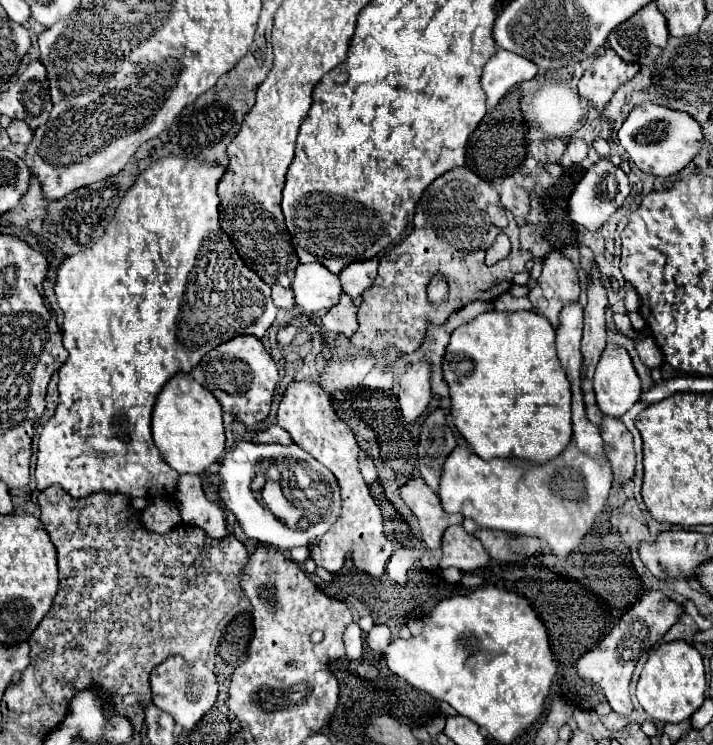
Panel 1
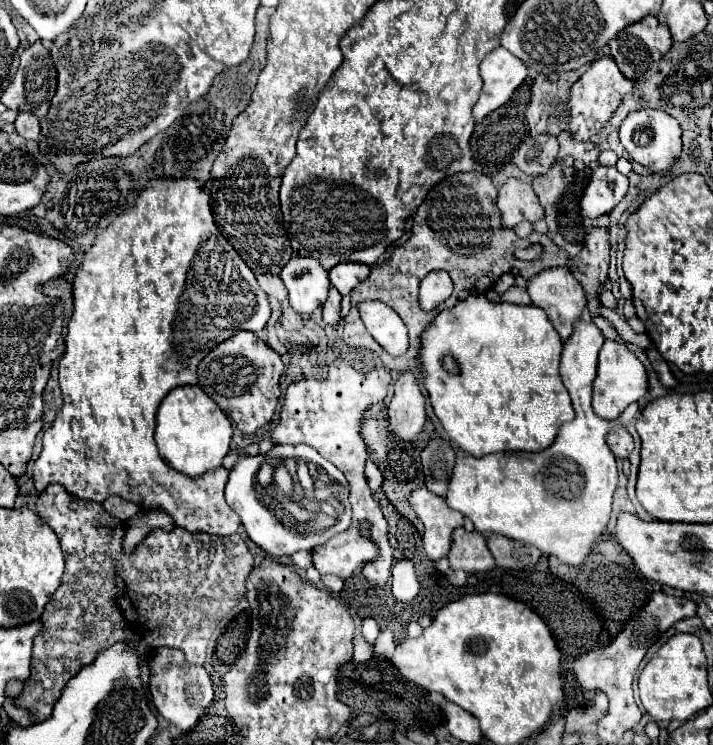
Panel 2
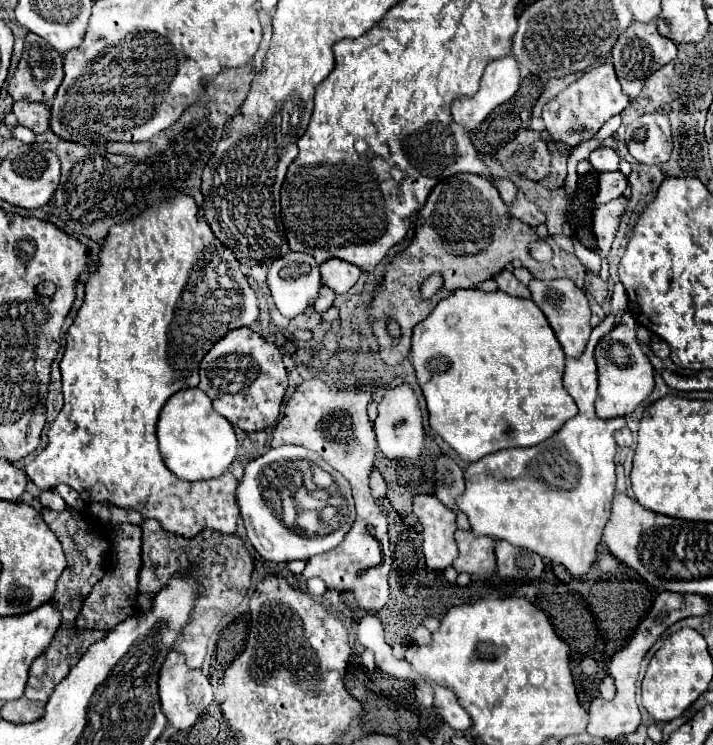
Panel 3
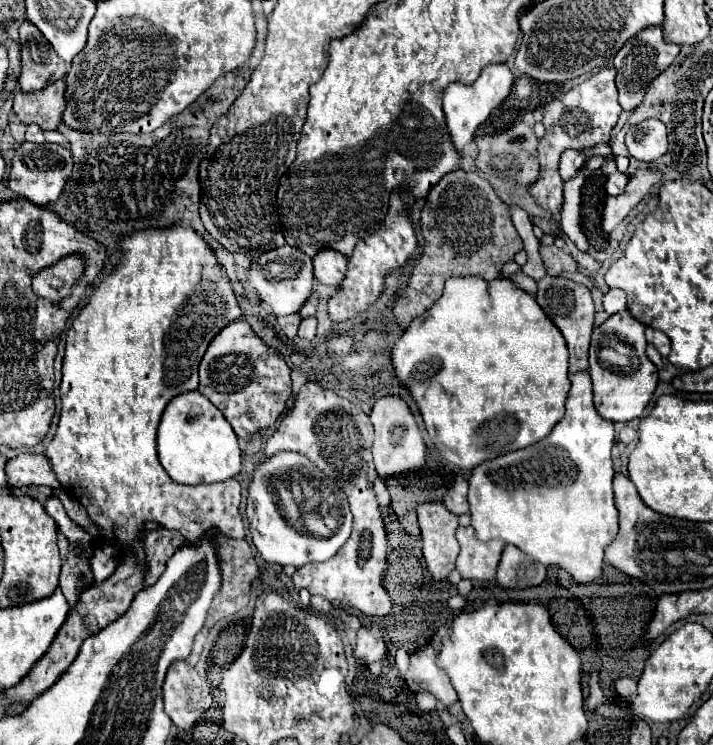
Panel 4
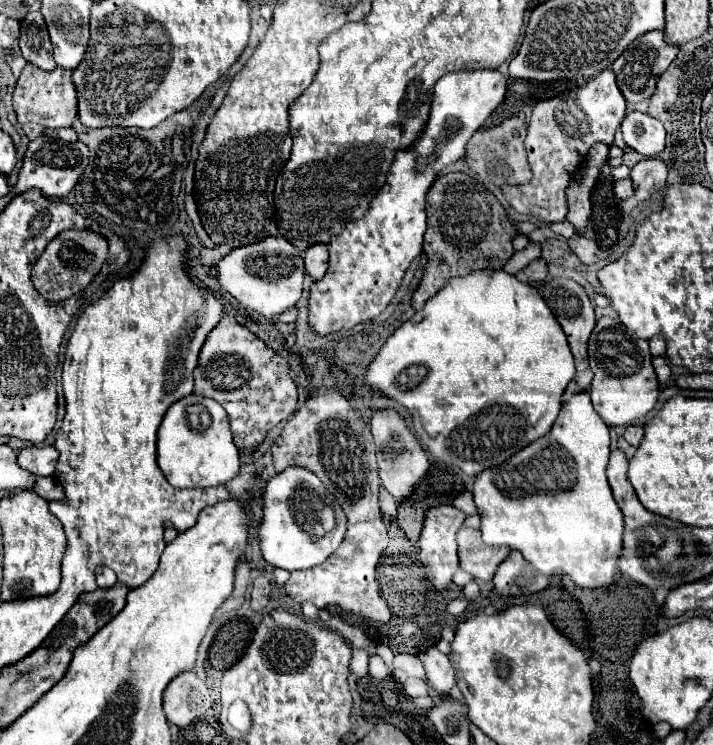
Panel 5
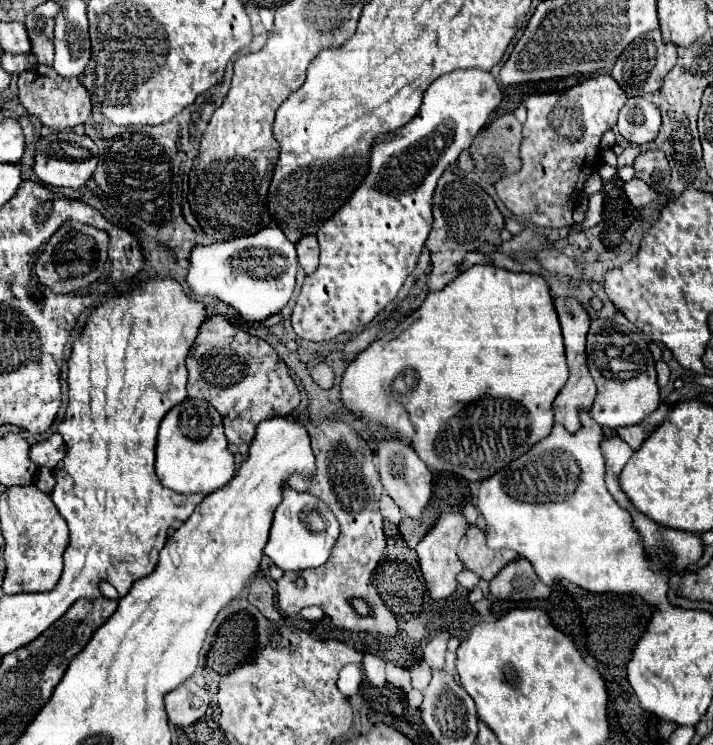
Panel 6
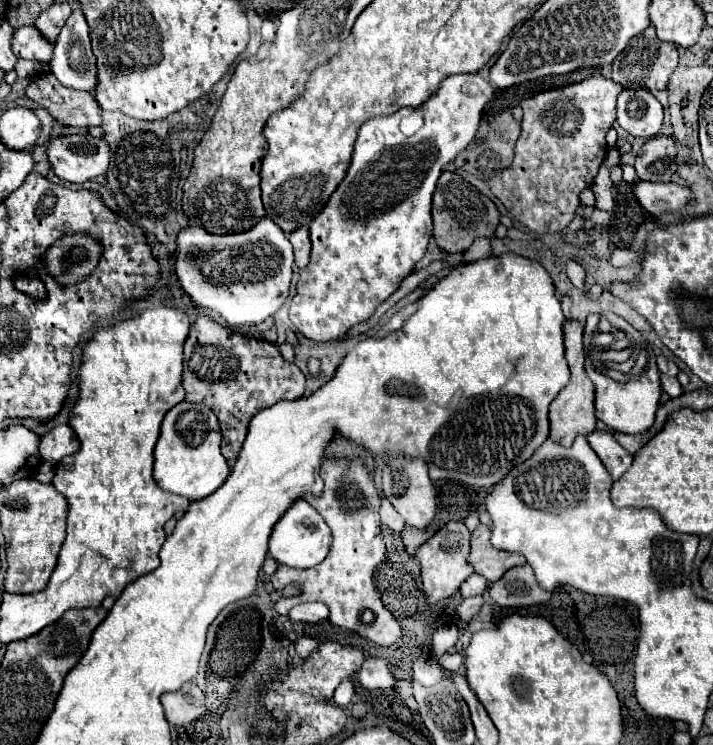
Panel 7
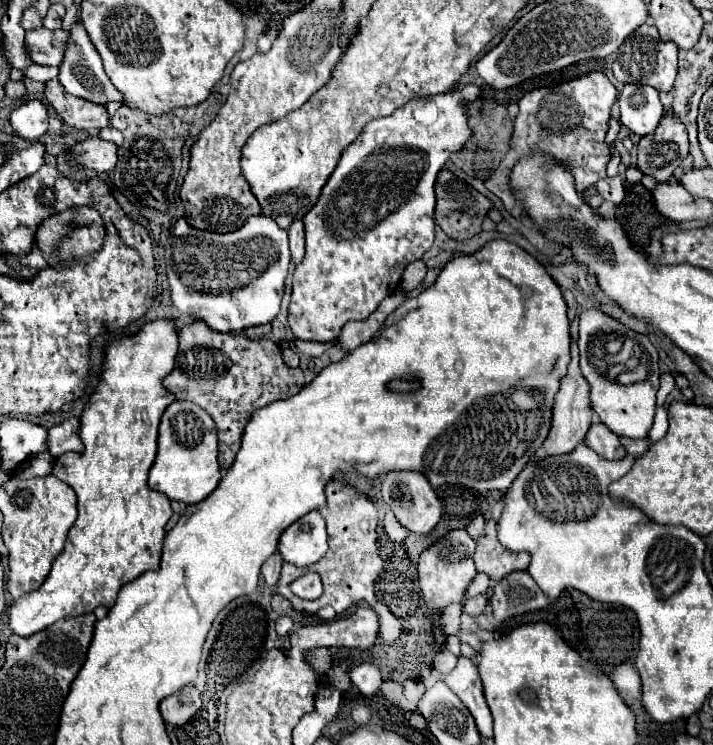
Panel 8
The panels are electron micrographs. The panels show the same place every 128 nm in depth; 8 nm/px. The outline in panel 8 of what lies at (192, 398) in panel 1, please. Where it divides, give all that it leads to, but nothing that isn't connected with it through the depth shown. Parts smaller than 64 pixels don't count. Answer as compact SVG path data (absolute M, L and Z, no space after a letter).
M172 402L162 414L158 430L158 454L148 476L150 488L164 492L170 500L198 504L218 486L218 482L220 466L214 420L206 410L192 402Z

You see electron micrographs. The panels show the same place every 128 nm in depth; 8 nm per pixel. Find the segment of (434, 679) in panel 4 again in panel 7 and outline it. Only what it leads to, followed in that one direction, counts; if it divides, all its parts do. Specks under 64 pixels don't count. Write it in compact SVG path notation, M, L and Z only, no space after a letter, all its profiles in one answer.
M444 626L444 628L438 628L432 636L432 654L434 658L438 658L440 654L448 652L458 640L458 628L456 626Z

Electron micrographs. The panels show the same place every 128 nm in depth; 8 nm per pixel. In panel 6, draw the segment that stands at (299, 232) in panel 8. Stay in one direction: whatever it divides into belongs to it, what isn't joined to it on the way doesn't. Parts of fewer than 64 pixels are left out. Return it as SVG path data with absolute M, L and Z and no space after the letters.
M302 236L296 242L296 252L298 252L298 264L306 274L312 274L318 266L318 242L314 236Z

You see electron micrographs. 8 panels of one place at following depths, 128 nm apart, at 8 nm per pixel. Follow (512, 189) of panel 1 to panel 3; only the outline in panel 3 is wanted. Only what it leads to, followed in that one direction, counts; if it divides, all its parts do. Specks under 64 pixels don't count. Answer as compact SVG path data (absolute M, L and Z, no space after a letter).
M518 192L518 200L516 200L516 204L514 204L508 212L510 212L514 218L522 220L524 224L528 224L530 228L536 228L538 224L544 222L544 214L542 214L532 202L528 202L522 192Z

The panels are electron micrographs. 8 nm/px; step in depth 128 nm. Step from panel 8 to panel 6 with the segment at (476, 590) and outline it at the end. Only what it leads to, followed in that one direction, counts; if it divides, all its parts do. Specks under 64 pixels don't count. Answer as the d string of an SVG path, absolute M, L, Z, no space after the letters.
M464 570L462 574L458 574L458 582L466 588L466 590L474 590L476 586L478 586L478 582L480 582L480 578L474 574L474 572L470 572L470 570Z

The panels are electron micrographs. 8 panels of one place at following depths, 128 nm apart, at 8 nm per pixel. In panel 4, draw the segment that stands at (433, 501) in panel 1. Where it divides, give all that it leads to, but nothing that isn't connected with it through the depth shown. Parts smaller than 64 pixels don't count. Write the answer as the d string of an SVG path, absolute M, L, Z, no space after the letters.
M426 502L418 508L418 524L422 530L422 552L430 576L442 581L454 570L458 540L454 536L458 528L458 516L448 512L442 502Z

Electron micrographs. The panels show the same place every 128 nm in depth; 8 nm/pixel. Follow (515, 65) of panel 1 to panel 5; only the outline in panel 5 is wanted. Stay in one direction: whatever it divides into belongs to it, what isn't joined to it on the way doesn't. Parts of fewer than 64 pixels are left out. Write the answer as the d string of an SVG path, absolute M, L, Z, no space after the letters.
M460 70L446 74L436 82L428 124L424 126L424 132L418 136L416 144L412 144L412 148L396 152L386 176L386 184L368 204L368 212L360 220L348 222L342 232L332 236L332 240L326 244L330 252L328 272L322 280L310 286L308 296L308 326L314 334L326 336L336 330L354 328L356 324L376 318L392 302L410 262L422 252L422 238L426 232L426 194L430 186L440 176L442 168L464 156L466 142L504 100L504 94L506 78L498 70Z

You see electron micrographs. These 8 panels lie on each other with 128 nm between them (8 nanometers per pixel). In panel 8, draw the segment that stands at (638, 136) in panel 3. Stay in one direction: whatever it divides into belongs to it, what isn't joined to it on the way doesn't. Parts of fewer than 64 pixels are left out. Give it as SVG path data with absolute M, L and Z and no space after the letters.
M626 84L620 94L620 120L638 136L652 134L662 118L662 102L658 90L642 84Z

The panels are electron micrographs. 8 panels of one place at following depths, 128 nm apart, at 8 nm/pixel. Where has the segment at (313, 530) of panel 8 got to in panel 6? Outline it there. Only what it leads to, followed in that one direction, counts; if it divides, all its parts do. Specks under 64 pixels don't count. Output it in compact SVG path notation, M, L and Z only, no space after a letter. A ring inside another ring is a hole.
M286 486L284 500L280 502L280 506L274 512L274 522L270 528L270 538L264 548L264 554L270 556L272 562L282 570L298 572L304 568L318 568L328 560L338 534L340 534L338 522L330 514L326 504L322 504L318 498L314 498L310 494L306 494L306 502L304 502L304 492L300 494ZM304 508L306 508L306 512L320 512L320 520L324 520L324 532L312 532L312 528L308 528L308 524L304 524ZM304 540L306 540L306 544L304 544Z

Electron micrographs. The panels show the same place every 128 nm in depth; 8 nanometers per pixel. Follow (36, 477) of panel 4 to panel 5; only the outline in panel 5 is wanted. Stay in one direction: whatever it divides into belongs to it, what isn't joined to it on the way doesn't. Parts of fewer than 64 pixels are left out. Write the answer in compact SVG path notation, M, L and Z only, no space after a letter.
M30 446L20 450L18 464L36 476L54 476L58 452L54 446Z

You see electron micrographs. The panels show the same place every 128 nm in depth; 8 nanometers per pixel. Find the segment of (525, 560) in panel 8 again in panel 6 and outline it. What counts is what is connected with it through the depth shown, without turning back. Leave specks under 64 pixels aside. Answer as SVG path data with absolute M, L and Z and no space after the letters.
M470 526L466 530L466 536L458 544L458 556L466 564L466 568L478 574L482 580L492 580L506 564L518 558L512 550L494 554L486 546L486 534L478 526Z

